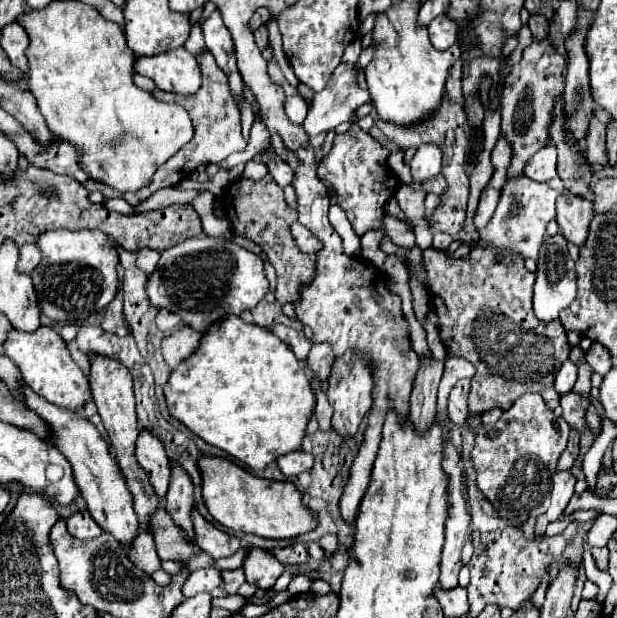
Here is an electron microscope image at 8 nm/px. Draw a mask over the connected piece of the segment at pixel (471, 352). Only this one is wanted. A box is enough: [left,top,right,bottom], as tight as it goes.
[424,243,570,413]

